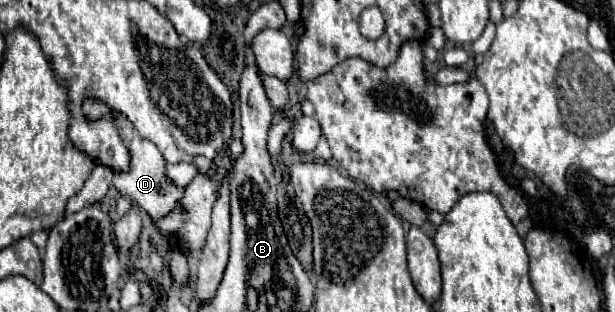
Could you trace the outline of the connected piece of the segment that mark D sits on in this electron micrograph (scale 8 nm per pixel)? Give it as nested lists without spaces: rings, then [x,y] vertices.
[[[132,127],[130,135],[126,135],[126,131],[122,131],[122,139],[124,139],[124,145],[128,147],[130,151],[130,169],[128,171],[118,171],[114,173],[114,187],[124,195],[128,197],[134,205],[138,205],[140,209],[144,209],[152,221],[160,221],[162,217],[170,215],[180,199],[184,197],[184,187],[172,183],[168,177],[166,177],[166,159],[164,155],[160,153],[160,149],[148,141],[148,139],[142,139],[138,135],[138,131]]]

